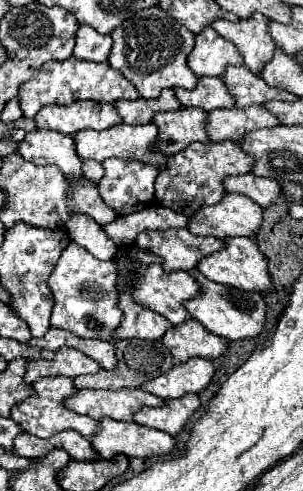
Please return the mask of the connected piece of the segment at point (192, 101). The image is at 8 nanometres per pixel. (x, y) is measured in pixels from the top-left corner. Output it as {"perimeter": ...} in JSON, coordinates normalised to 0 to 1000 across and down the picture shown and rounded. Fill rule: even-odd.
{"perimeter":[[[663,157],[644,181],[578,181],[578,189],[604,218],[663,218],[677,226],[703,226],[723,218],[776,218],[776,202],[756,193],[729,157]]]}

